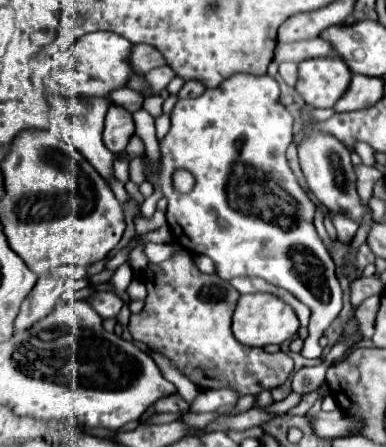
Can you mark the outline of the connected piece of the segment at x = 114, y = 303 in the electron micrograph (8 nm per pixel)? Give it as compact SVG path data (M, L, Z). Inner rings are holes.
M94 292L90 296L90 304L94 306L94 310L102 316L102 318L114 318L118 316L120 308L124 306L122 298L116 296L114 292Z

